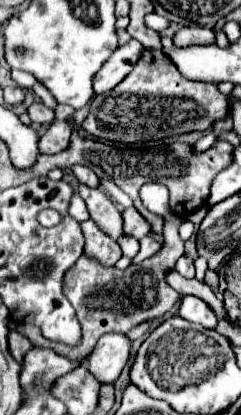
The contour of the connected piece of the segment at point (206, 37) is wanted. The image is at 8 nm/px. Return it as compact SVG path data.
M191 25L191 27L179 29L173 37L173 43L175 45L211 45L215 43L215 33L207 27Z

